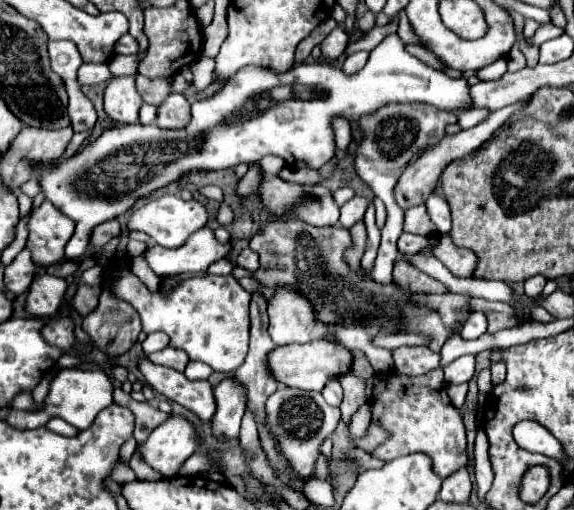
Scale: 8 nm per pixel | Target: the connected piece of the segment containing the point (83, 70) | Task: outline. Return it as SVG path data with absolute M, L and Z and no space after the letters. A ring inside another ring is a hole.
M83 64L79 68L79 82L81 84L103 84L109 82L113 76L107 68L107 64L99 64L99 66L91 66L91 64Z

